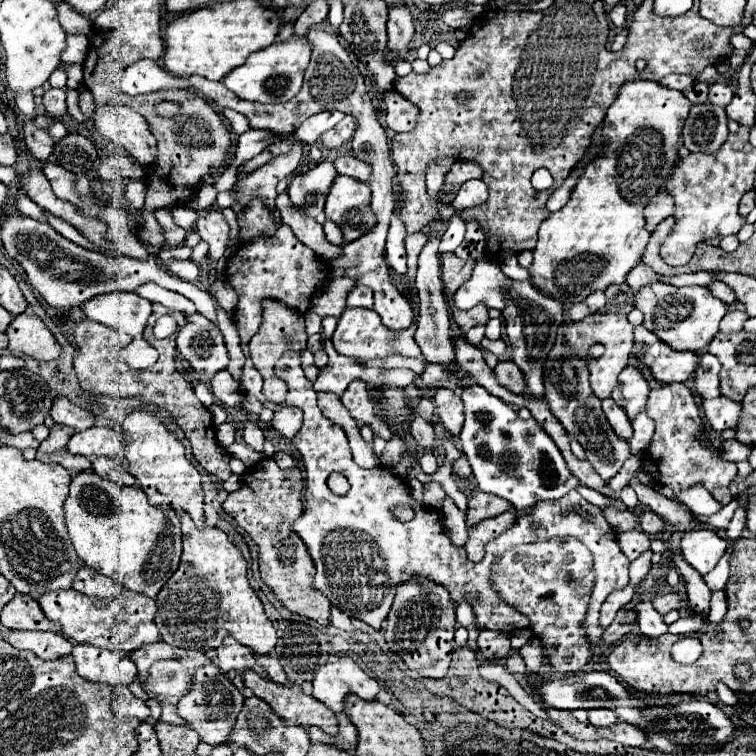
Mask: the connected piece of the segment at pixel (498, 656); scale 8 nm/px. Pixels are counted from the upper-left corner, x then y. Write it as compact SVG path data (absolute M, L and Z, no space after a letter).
M483 630L479 634L479 650L485 660L503 660L509 656L509 636L503 636L503 632L495 630Z

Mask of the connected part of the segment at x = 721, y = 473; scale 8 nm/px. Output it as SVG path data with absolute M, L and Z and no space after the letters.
M663 384L661 388L653 388L647 402L647 416L655 420L657 428L651 446L647 448L651 458L643 458L643 468L649 474L655 474L661 484L679 492L701 482L711 492L713 488L729 486L733 482L737 466L719 458L719 452L713 446L709 450L697 440L703 434L699 406L685 384Z

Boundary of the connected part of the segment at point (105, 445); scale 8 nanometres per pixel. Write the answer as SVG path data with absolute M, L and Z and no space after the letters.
M93 426L89 430L77 432L69 444L67 450L71 454L79 454L79 456L117 456L123 448L123 436L121 432L113 430L113 428L101 428L101 426Z

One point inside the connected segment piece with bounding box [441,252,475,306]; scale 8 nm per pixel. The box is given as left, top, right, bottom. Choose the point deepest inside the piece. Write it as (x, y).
(456, 272)

